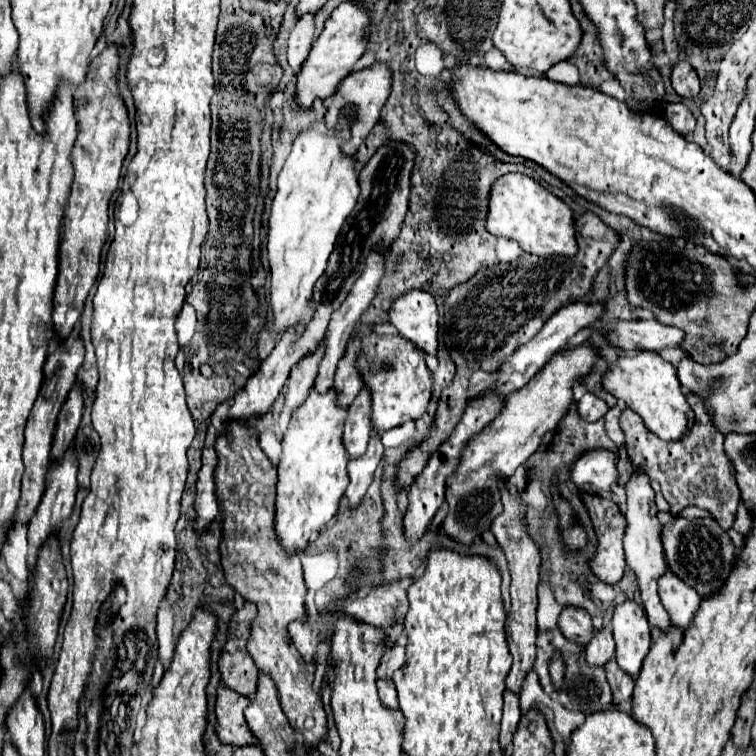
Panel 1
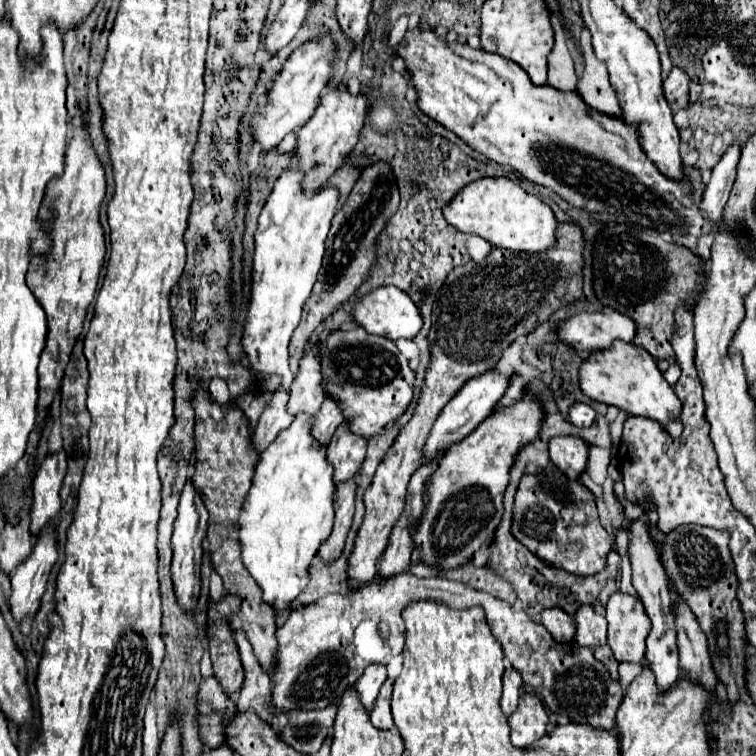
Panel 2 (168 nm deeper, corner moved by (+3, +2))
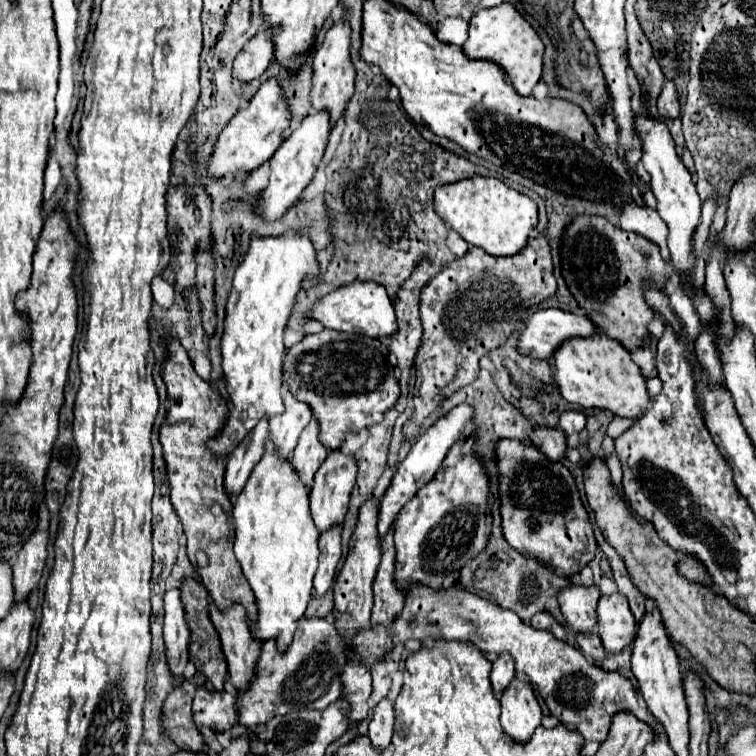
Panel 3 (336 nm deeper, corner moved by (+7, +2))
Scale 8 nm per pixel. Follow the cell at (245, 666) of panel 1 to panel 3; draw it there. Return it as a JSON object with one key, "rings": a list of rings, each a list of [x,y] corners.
{"rings":[[[194,578],[182,580],[182,596],[184,596],[184,608],[188,610],[188,626],[192,628],[192,644],[190,644],[190,660],[196,664],[196,668],[212,682],[216,690],[224,688],[224,682],[228,678],[228,664],[226,656],[222,652],[220,636],[210,620],[210,594],[204,588],[202,582]]]}

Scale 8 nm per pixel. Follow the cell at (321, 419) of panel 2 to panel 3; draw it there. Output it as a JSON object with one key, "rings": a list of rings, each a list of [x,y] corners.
{"rings":[[[312,420],[300,434],[298,446],[292,454],[292,464],[296,466],[306,488],[312,486],[314,472],[316,468],[320,468],[326,454],[328,454],[328,448],[320,442],[320,424],[318,420]]]}

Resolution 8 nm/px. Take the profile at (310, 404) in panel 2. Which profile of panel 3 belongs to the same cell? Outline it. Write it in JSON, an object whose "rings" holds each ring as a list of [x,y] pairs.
{"rings":[[[282,384],[282,396],[284,412],[270,418],[270,440],[280,456],[290,456],[300,432],[312,420],[312,408],[306,402],[298,402],[286,384]]]}

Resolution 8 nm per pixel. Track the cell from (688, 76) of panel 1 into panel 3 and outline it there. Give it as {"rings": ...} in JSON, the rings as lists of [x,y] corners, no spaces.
{"rings":[[[666,80],[662,92],[658,96],[658,116],[660,118],[678,118],[680,116],[680,102],[676,94],[676,84]]]}

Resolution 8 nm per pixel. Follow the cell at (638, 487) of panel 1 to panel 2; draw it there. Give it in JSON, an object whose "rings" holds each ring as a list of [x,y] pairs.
{"rings":[[[648,514],[638,518],[632,524],[630,532],[630,562],[632,562],[632,582],[638,592],[638,598],[644,604],[644,610],[652,622],[652,630],[646,638],[646,656],[644,664],[654,672],[658,692],[668,692],[680,680],[678,666],[678,646],[676,646],[676,622],[672,612],[672,594],[668,592],[668,576],[662,566],[662,560],[654,548],[654,542],[648,534]]]}

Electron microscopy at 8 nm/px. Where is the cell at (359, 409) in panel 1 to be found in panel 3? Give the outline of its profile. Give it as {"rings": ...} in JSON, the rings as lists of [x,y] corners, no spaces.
{"rings":[[[330,450],[324,464],[318,468],[314,476],[314,486],[310,490],[310,508],[312,508],[312,518],[316,520],[316,526],[324,532],[324,528],[330,528],[332,524],[342,524],[344,514],[348,510],[348,496],[356,484],[356,472],[358,464],[354,456],[346,456],[342,450]]]}

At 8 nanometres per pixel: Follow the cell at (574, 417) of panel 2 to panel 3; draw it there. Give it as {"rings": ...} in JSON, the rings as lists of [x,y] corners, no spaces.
{"rings":[[[568,410],[568,412],[562,412],[562,414],[560,414],[560,428],[562,428],[566,434],[582,432],[584,426],[586,426],[586,416],[584,416],[584,412],[580,412],[580,410]]]}

